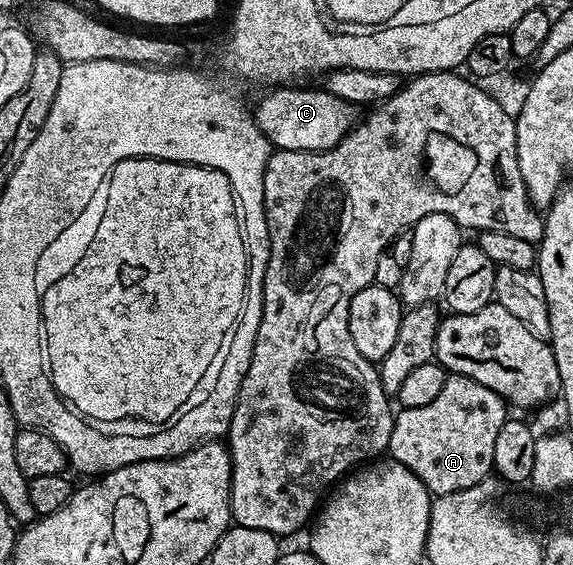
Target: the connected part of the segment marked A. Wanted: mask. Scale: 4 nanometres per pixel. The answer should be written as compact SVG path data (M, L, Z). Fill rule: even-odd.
M447 376L444 391L425 407L397 410L389 456L412 471L431 495L476 487L494 468L496 437L508 418L507 402L476 379Z

